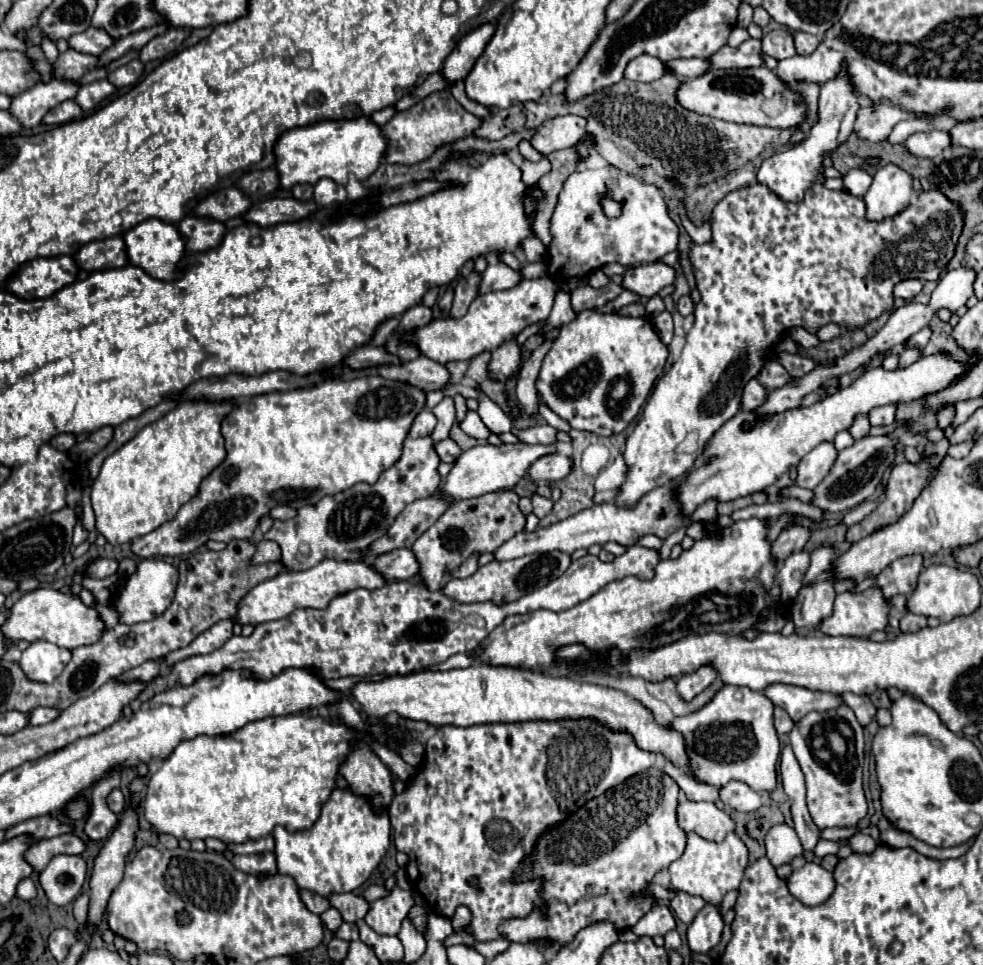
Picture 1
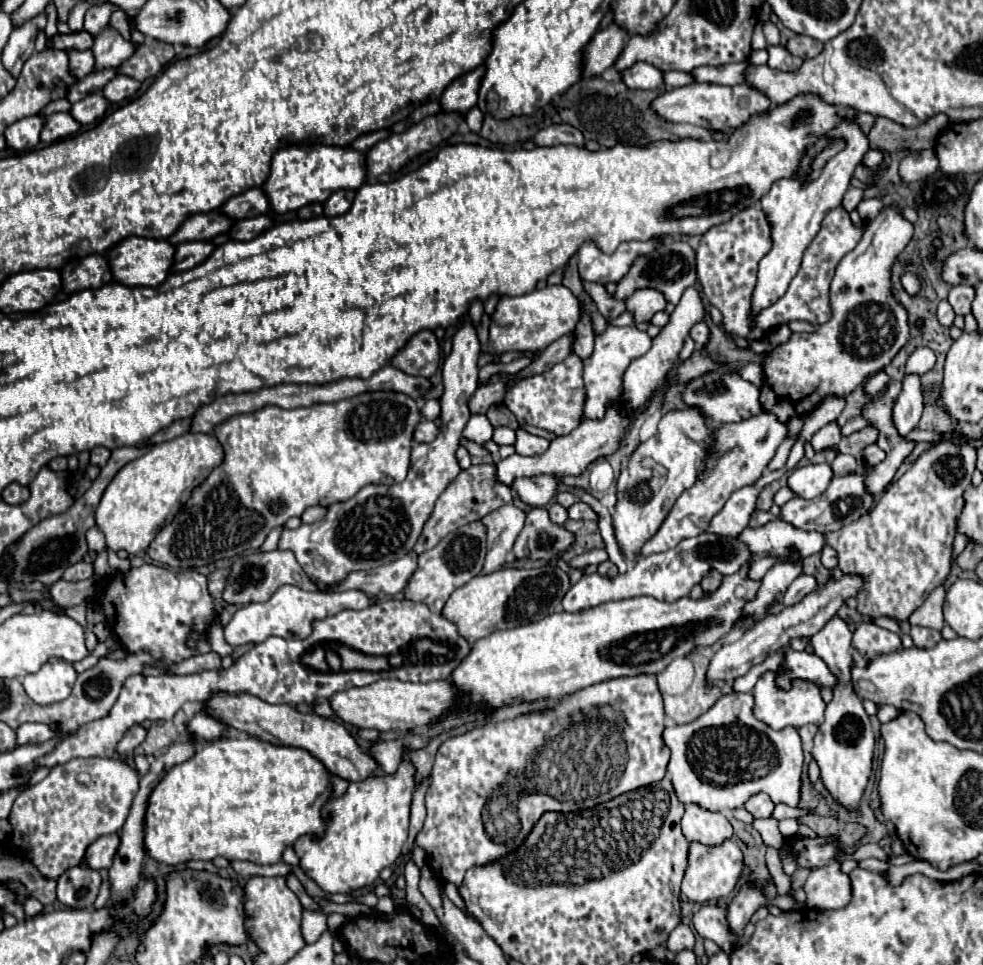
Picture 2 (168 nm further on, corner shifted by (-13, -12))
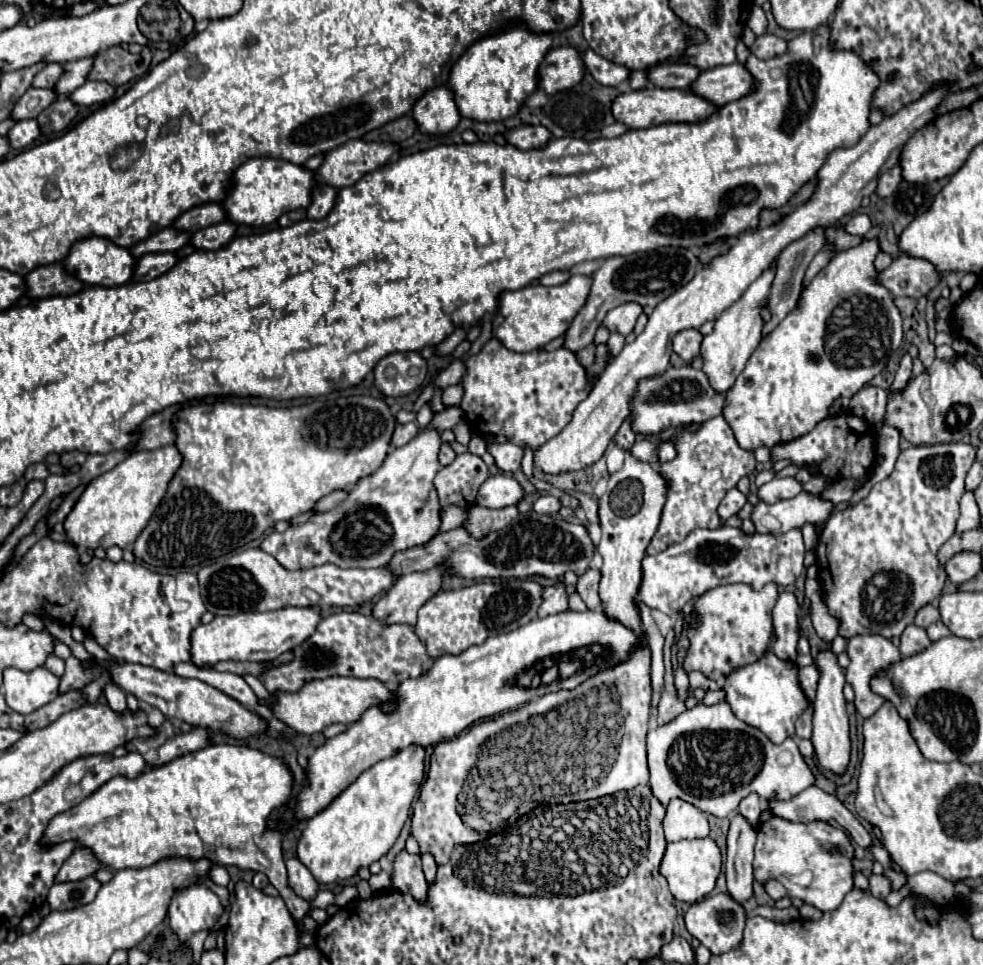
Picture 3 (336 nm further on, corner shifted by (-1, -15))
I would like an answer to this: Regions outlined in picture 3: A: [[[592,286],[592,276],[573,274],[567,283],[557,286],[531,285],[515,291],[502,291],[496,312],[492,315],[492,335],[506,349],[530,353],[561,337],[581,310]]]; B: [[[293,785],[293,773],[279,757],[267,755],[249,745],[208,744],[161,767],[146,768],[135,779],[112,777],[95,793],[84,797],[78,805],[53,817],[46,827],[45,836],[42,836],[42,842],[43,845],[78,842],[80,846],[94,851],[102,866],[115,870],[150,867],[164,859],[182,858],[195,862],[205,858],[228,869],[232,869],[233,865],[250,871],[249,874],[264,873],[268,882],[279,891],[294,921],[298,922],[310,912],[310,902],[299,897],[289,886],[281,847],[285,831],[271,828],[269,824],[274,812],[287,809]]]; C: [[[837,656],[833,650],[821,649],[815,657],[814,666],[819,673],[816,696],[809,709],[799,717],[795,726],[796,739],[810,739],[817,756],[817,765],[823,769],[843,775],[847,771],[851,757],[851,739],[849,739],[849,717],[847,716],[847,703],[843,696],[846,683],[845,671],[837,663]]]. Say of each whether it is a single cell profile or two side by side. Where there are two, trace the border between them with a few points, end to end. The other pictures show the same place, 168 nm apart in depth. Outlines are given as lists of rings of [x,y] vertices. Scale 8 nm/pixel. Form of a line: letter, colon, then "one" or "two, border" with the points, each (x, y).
A: one
B: one
C: two, border (811, 706), (811, 722), (810, 738)

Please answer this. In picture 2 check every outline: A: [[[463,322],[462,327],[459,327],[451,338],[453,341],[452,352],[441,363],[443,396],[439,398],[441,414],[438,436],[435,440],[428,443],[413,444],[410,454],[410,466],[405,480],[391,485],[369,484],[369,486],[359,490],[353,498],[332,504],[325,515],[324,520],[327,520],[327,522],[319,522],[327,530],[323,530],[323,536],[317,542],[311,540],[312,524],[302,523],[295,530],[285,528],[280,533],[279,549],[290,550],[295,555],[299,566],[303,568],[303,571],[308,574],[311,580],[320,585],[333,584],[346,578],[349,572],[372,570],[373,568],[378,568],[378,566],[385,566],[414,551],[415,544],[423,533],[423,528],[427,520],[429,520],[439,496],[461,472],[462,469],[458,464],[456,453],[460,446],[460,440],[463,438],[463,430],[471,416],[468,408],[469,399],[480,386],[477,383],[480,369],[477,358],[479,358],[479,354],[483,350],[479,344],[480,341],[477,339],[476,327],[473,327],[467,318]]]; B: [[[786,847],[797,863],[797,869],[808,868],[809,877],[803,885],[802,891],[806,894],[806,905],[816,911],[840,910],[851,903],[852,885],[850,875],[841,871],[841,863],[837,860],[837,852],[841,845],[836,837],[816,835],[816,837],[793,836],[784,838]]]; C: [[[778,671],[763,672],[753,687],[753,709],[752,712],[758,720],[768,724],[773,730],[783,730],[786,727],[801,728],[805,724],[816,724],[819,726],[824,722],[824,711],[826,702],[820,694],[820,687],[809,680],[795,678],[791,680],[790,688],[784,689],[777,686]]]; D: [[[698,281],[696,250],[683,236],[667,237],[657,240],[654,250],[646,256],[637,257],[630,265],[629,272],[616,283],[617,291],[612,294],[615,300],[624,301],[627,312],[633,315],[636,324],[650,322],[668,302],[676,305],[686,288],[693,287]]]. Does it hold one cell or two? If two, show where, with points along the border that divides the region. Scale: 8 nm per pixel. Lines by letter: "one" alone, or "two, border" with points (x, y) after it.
A: one
B: one
C: one
D: two, border (623, 300), (635, 291), (651, 287), (658, 291), (667, 302)

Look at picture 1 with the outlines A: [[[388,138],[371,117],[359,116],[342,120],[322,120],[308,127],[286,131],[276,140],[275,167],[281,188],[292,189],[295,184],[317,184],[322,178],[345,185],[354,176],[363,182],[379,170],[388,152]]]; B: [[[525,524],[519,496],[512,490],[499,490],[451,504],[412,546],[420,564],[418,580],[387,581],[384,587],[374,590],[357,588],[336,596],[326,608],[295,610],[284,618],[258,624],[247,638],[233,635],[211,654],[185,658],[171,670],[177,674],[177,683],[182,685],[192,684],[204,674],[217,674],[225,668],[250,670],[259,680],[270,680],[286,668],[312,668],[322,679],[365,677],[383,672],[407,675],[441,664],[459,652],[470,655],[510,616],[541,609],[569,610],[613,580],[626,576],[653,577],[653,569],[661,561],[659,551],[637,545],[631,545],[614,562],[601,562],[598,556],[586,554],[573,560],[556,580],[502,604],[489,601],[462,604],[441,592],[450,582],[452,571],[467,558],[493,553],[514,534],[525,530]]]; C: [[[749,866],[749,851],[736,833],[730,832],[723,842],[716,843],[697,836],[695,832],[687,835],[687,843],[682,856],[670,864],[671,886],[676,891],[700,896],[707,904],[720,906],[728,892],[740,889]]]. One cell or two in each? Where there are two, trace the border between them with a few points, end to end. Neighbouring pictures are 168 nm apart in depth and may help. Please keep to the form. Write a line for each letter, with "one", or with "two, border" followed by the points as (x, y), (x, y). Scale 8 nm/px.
A: one
B: two, border (419, 578), (428, 588), (440, 591)
C: one

